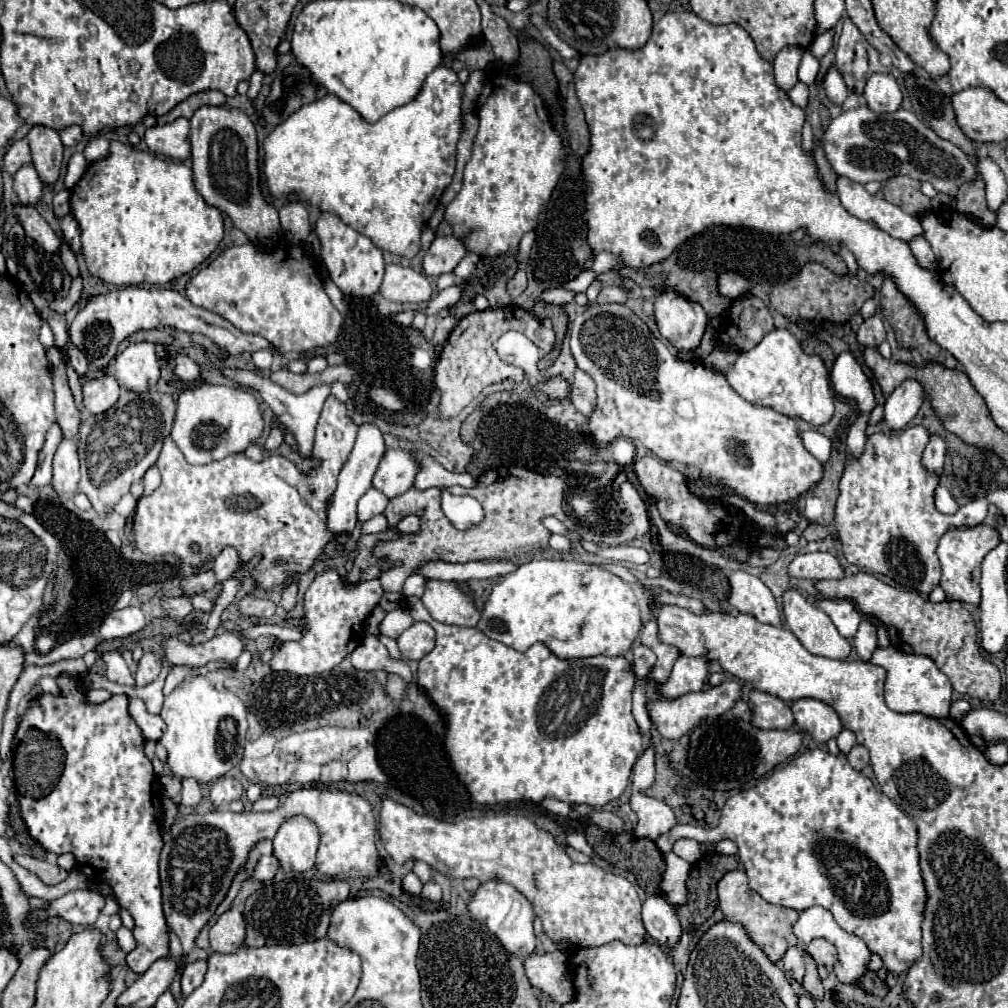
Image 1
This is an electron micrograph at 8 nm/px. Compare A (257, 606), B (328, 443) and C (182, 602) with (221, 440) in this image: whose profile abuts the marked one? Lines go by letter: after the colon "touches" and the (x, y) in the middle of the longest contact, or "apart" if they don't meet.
A: apart
B: touches (198, 464)
C: apart

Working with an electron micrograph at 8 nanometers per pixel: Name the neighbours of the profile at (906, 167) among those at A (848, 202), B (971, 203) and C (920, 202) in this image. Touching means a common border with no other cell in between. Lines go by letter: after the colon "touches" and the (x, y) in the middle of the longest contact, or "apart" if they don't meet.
A: touches (849, 178)
B: touches (965, 182)
C: touches (902, 174)

